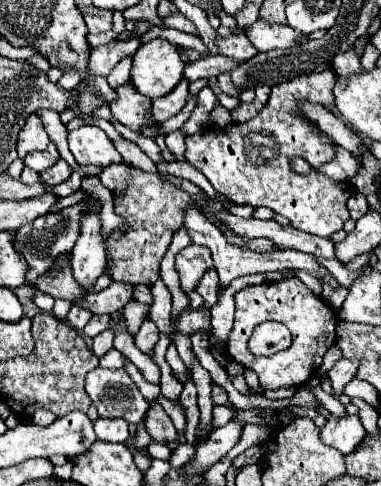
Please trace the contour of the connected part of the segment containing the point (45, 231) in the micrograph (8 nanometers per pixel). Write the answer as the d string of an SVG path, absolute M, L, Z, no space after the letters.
M100 199L96 201L80 201L76 205L70 205L58 213L46 213L46 215L40 215L36 221L32 221L30 225L24 225L22 229L18 229L18 249L22 249L26 261L30 261L30 269L34 269L34 273L30 273L28 281L36 281L40 275L44 275L52 263L54 263L54 257L64 253L64 251L72 251L78 235L80 235L80 223L82 223L82 217L84 213L96 213L100 215L102 211L102 203Z

